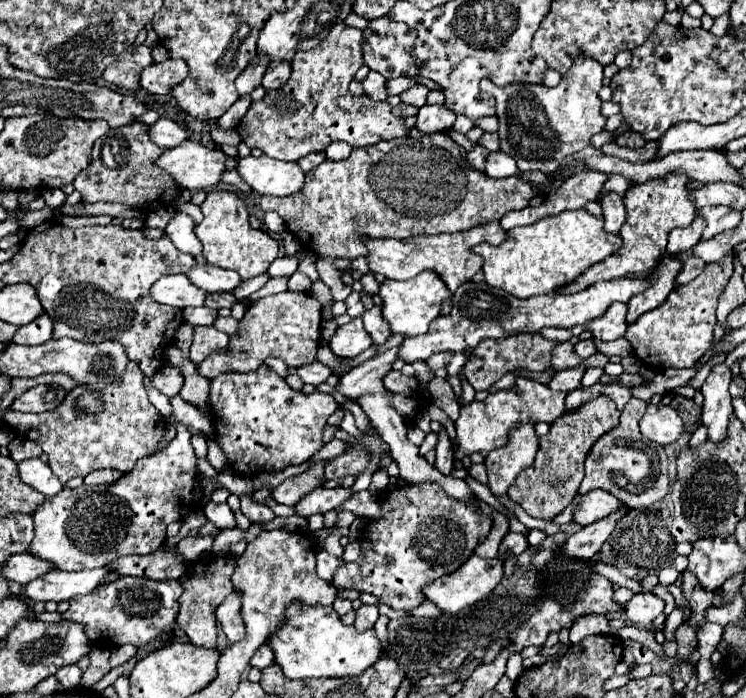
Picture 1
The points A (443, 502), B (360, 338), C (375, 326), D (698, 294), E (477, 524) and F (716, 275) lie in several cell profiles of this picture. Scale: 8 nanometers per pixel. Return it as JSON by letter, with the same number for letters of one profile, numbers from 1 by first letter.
{"A":1,"B":2,"C":3,"D":4,"E":1,"F":4}

